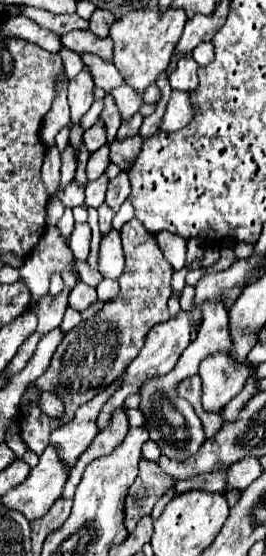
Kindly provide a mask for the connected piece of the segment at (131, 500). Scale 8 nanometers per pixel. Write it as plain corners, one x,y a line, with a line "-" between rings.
149,460
139,462
139,476
129,488
129,496
125,500
125,524
129,532
133,532
133,528
145,514
151,514
155,502
173,484
175,482
169,480
165,472
161,472
157,462
149,462

